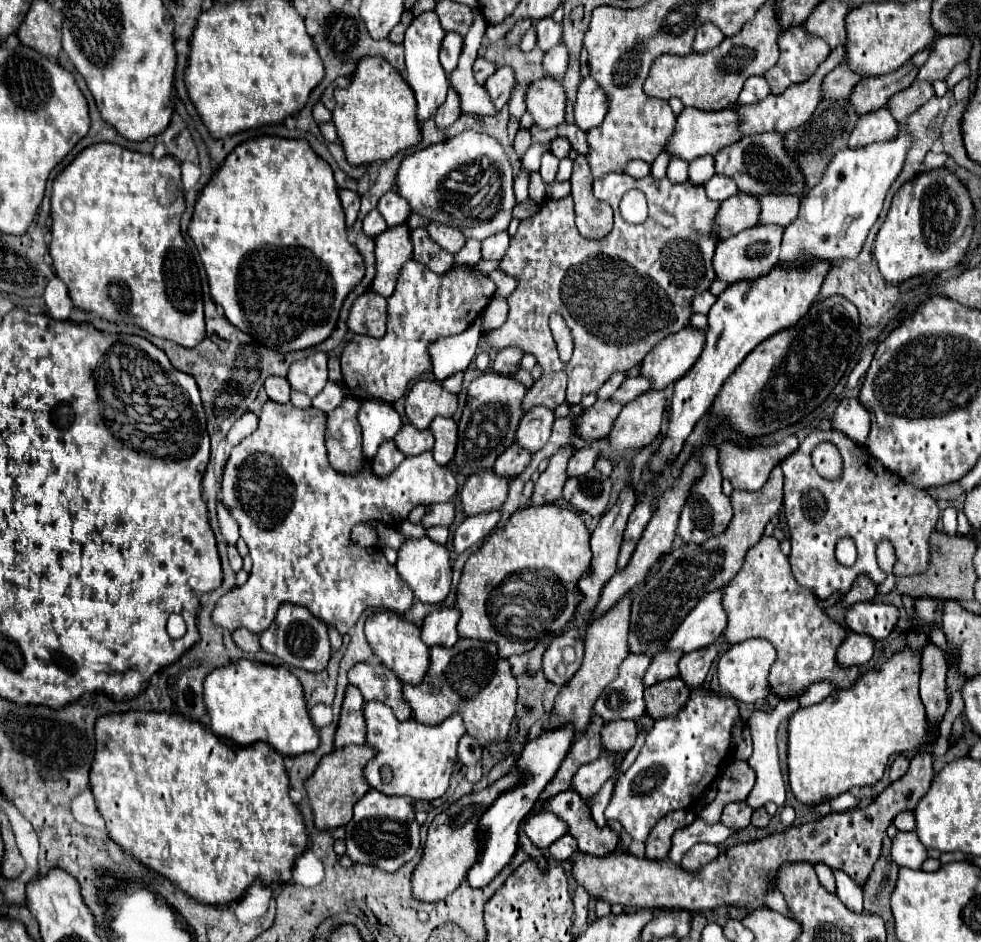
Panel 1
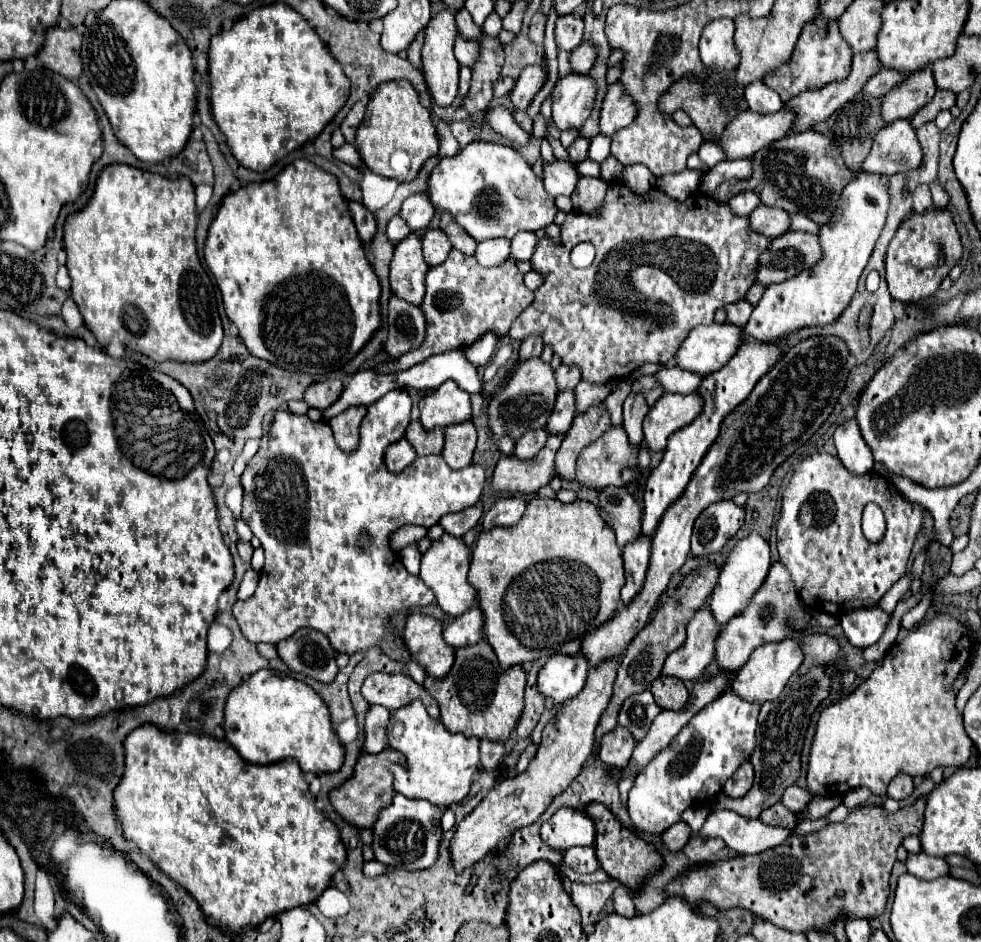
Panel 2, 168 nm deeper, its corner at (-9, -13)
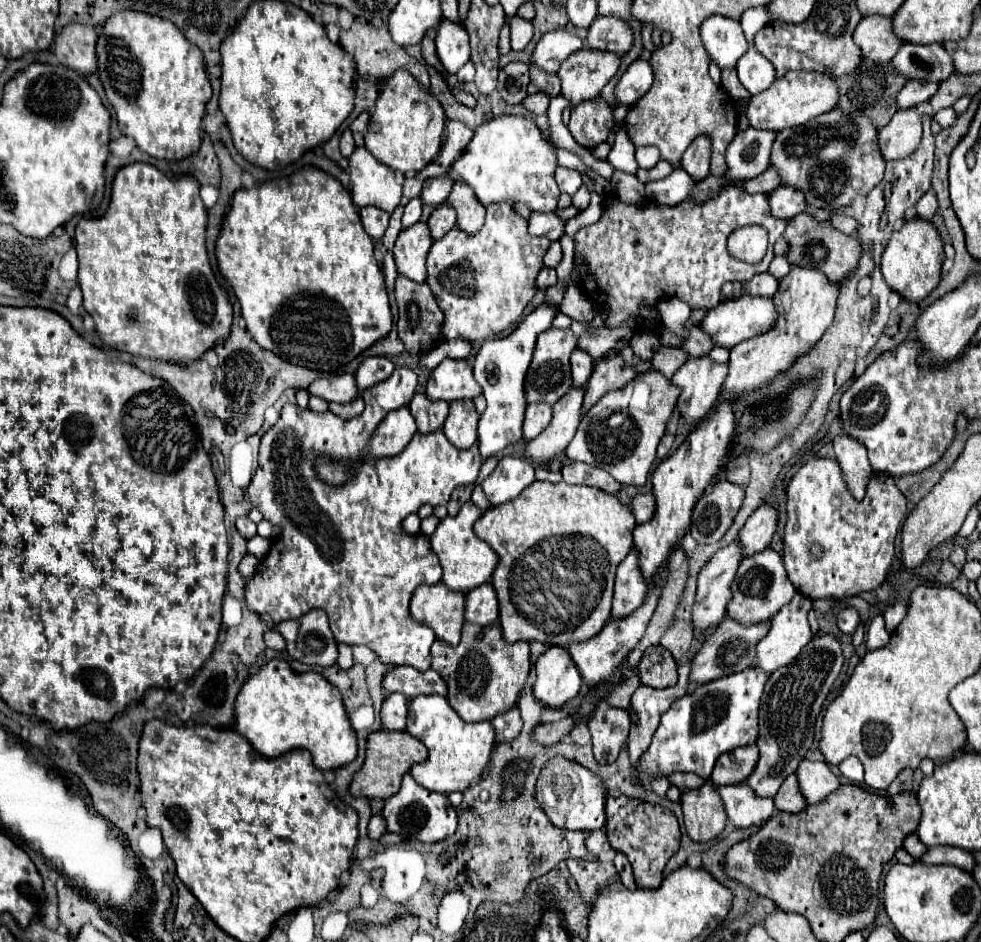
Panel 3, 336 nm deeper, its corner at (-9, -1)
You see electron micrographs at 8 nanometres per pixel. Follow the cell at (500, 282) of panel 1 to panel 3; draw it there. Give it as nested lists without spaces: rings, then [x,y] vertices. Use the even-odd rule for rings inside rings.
[[[551,242],[547,254],[543,256],[543,266],[557,268],[557,264],[561,262],[561,256],[563,256],[563,252],[561,252],[561,244],[559,244],[559,242]]]

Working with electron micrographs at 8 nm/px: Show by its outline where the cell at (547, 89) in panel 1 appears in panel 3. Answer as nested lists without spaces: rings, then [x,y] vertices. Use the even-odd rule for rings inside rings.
[[[581,48],[563,60],[557,76],[561,78],[561,94],[571,106],[597,98],[601,88],[615,76],[619,56],[613,52],[597,52]]]

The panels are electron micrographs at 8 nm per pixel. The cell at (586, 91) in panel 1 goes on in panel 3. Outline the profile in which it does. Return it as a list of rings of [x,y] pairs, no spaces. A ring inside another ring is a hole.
[[[635,60],[615,86],[617,104],[619,106],[635,104],[651,88],[651,84],[653,84],[653,72],[649,62]]]

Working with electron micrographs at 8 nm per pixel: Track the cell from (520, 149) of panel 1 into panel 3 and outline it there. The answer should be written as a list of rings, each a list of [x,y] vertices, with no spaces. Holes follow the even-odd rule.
[[[531,66],[531,84],[535,84],[539,88],[539,92],[545,92],[549,98],[555,98],[559,94],[557,74],[547,74],[535,66]]]

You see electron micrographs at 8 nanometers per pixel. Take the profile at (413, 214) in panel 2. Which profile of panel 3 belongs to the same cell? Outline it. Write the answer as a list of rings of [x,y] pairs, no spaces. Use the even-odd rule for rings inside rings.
[[[447,176],[429,178],[429,180],[425,180],[419,198],[421,198],[423,204],[439,206],[439,204],[443,204],[443,202],[447,200],[447,196],[449,196],[449,192],[451,192],[451,186],[453,186],[453,182],[451,182]]]

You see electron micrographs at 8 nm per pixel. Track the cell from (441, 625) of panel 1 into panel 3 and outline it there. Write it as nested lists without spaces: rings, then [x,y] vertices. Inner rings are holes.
[[[489,582],[481,584],[479,588],[473,588],[465,596],[465,612],[463,612],[467,622],[473,624],[495,624],[499,616],[499,606],[497,606],[497,596],[495,590],[491,588]]]

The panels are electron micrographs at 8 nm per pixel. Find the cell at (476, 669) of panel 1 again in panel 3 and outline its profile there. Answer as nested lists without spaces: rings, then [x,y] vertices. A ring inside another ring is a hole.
[[[463,624],[461,644],[455,648],[435,640],[431,648],[433,664],[431,668],[445,680],[449,694],[447,700],[451,708],[463,718],[463,722],[479,722],[491,720],[497,714],[511,710],[531,672],[531,656],[529,644],[503,644],[503,636],[499,632],[499,624],[493,626],[477,626],[477,624]]]

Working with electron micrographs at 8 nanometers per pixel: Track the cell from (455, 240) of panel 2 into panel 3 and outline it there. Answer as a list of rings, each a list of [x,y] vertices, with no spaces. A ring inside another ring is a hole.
[[[453,184],[453,190],[447,198],[447,206],[451,206],[457,212],[457,228],[465,234],[473,236],[481,230],[485,222],[485,208],[471,196],[471,188],[467,184]]]

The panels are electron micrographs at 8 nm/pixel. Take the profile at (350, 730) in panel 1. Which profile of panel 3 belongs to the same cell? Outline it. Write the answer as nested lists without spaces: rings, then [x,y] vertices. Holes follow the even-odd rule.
[[[391,694],[385,698],[381,706],[381,724],[389,732],[401,732],[405,730],[407,720],[407,698],[399,694]]]

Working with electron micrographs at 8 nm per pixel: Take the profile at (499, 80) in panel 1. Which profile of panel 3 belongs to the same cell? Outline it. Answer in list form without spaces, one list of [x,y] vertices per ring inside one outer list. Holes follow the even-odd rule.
[[[565,28],[553,30],[539,40],[537,48],[531,54],[531,62],[549,74],[555,74],[561,62],[579,48],[583,48],[583,42],[573,32]]]

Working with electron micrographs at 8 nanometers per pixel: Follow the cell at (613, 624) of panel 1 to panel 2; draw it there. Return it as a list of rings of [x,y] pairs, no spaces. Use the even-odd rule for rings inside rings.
[[[605,660],[597,668],[591,668],[583,692],[579,692],[575,700],[563,704],[555,718],[545,726],[543,740],[527,770],[503,778],[497,784],[499,788],[489,790],[485,798],[477,804],[477,808],[457,826],[457,832],[451,840],[451,854],[457,872],[485,858],[499,844],[499,840],[509,838],[515,830],[533,824],[547,810],[551,800],[561,794],[569,786],[569,782],[581,772],[589,754],[593,752],[597,722],[611,700],[617,668],[619,660]]]

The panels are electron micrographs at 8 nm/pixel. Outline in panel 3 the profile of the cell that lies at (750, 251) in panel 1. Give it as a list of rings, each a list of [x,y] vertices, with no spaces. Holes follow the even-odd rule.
[[[807,212],[791,218],[787,222],[787,228],[783,232],[783,240],[789,244],[785,258],[791,266],[809,266],[809,268],[817,268],[821,272],[825,272],[827,276],[831,276],[833,280],[845,280],[857,266],[859,262],[859,248],[857,248],[857,238],[855,236],[847,236],[843,232],[831,228],[829,224],[817,222],[813,216],[809,216]]]

